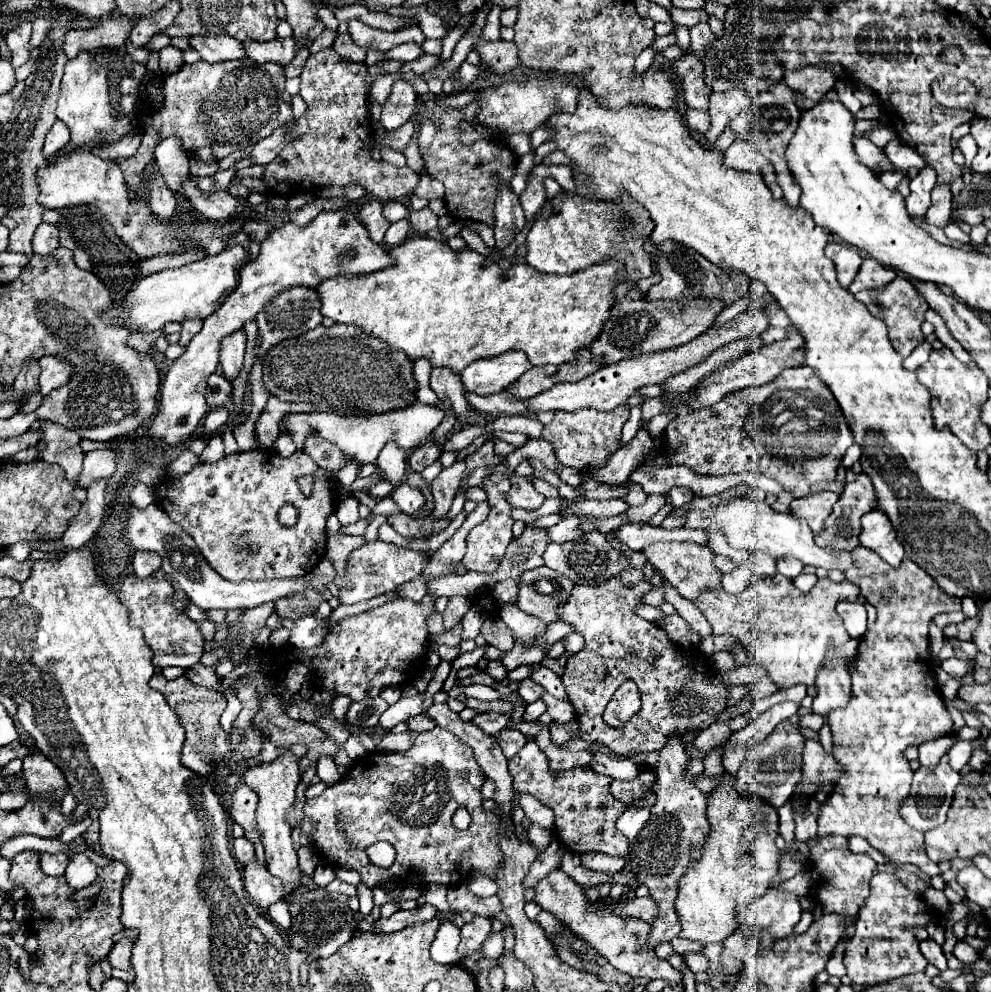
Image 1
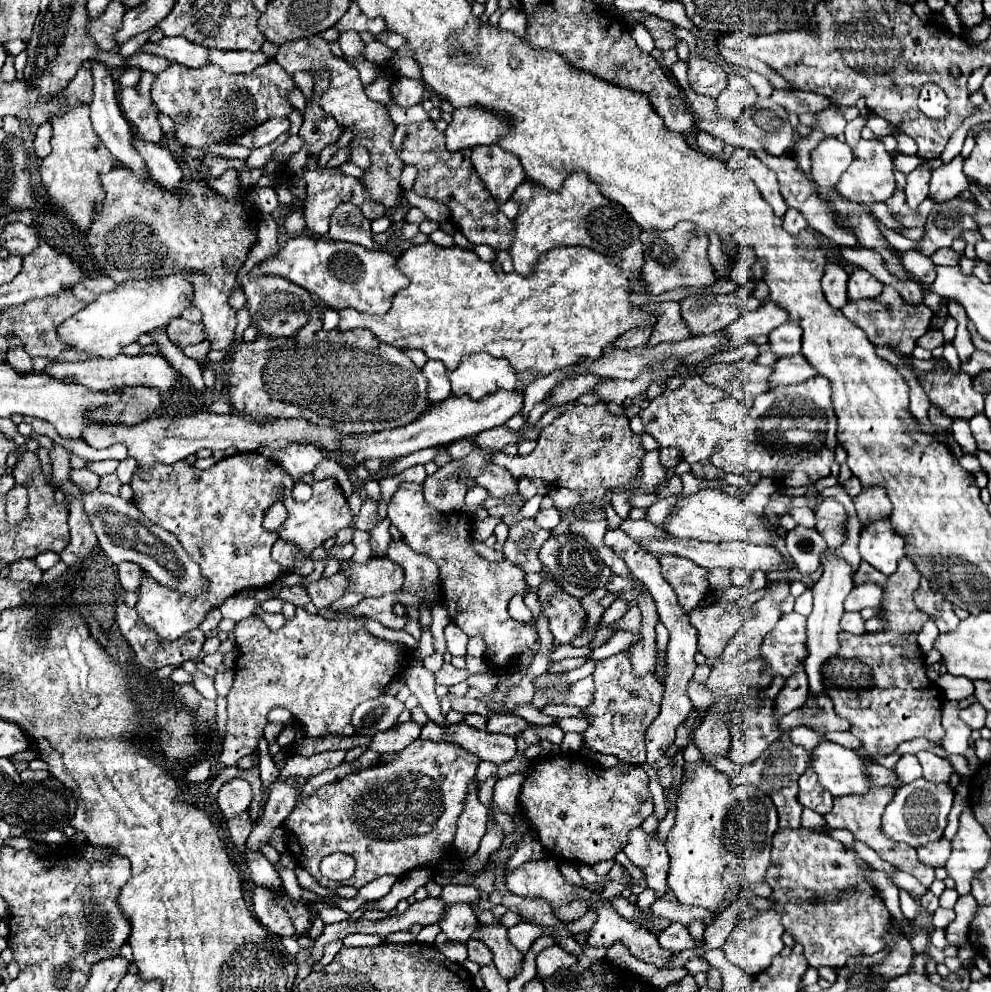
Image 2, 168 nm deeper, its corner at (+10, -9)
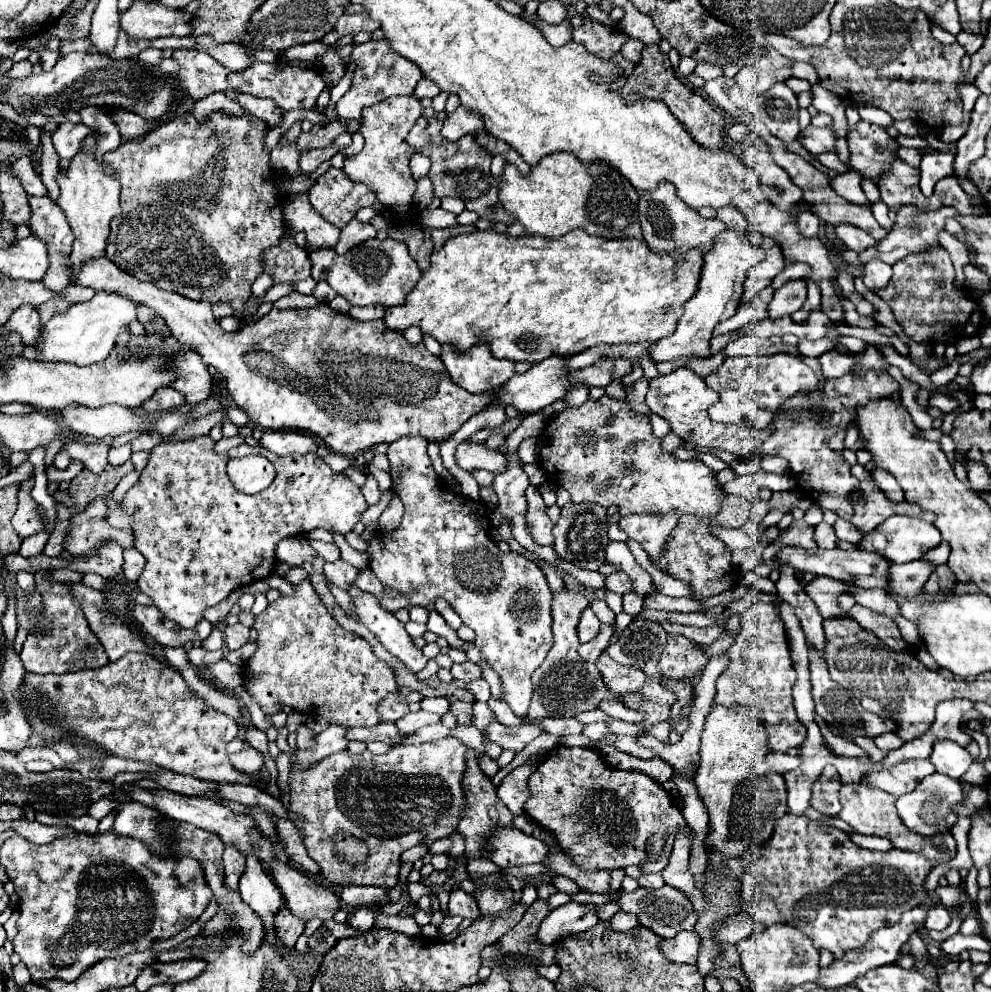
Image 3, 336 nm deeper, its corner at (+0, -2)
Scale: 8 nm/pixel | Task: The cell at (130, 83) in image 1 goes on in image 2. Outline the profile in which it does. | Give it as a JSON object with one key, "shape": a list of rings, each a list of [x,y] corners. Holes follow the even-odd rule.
{"shape":[[[132,67],[132,69],[128,69],[126,73],[122,73],[120,75],[120,79],[118,79],[118,85],[124,89],[124,87],[134,87],[134,85],[138,85],[138,81],[140,81],[140,69],[138,67]]]}

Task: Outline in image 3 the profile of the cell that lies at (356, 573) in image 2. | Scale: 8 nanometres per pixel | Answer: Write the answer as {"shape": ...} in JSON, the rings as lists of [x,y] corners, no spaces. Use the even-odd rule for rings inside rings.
{"shape":[[[404,436],[404,438],[400,438],[400,440],[396,440],[396,442],[390,444],[388,458],[390,458],[390,462],[392,462],[392,474],[398,476],[398,482],[400,482],[400,492],[398,492],[398,494],[400,494],[400,498],[402,498],[402,502],[404,502],[406,512],[404,512],[402,524],[400,524],[396,530],[392,530],[392,532],[382,532],[382,534],[380,534],[380,530],[374,532],[374,536],[372,536],[372,540],[368,542],[368,548],[366,548],[366,554],[368,554],[368,558],[370,558],[370,570],[374,570],[374,574],[378,576],[378,580],[380,580],[384,586],[388,586],[388,588],[392,588],[394,592],[406,596],[406,598],[410,600],[412,606],[424,606],[424,608],[426,608],[426,606],[434,604],[436,598],[448,600],[450,606],[460,614],[462,622],[474,630],[474,634],[476,634],[474,644],[480,648],[482,658],[484,658],[484,660],[496,670],[496,674],[500,676],[502,688],[504,688],[504,700],[506,700],[506,704],[512,708],[512,712],[514,712],[516,716],[522,716],[522,718],[524,718],[524,716],[528,714],[528,706],[530,706],[530,698],[532,698],[532,682],[530,682],[530,676],[532,676],[532,672],[544,662],[548,650],[552,648],[552,614],[550,614],[552,590],[550,590],[550,586],[548,586],[548,582],[546,582],[544,572],[542,572],[532,560],[528,560],[528,558],[524,558],[524,556],[518,556],[518,554],[504,554],[504,552],[500,552],[497,542],[494,542],[494,538],[492,538],[492,526],[487,505],[482,504],[481,500],[474,501],[466,496],[462,496],[462,494],[454,494],[454,492],[446,486],[446,482],[440,480],[440,478],[434,474],[432,462],[430,462],[430,458],[428,458],[428,454],[426,454],[426,446],[428,446],[428,440],[416,438],[416,436]]]}

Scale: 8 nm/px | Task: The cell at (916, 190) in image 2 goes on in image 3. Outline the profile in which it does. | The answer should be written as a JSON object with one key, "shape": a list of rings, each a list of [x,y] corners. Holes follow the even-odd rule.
{"shape":[[[936,150],[932,154],[924,154],[920,164],[920,188],[924,196],[932,194],[932,188],[940,178],[946,178],[952,174],[952,162],[954,162],[952,152]]]}

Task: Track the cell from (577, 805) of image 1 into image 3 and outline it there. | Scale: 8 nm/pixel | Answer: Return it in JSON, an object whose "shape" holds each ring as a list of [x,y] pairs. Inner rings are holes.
{"shape":[[[560,746],[552,750],[530,776],[528,790],[530,796],[524,804],[524,812],[548,828],[558,840],[560,848],[570,854],[574,864],[584,870],[616,870],[630,864],[642,866],[650,860],[646,844],[656,832],[660,832],[664,838],[668,838],[668,834],[676,836],[678,832],[690,832],[690,826],[684,820],[680,808],[656,780],[642,772],[624,772],[608,766],[596,748]]]}

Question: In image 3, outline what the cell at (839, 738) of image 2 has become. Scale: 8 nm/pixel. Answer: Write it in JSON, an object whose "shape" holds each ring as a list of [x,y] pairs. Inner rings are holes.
{"shape":[[[890,732],[890,734],[882,734],[882,736],[878,736],[876,738],[876,746],[880,748],[880,750],[894,750],[894,748],[900,748],[904,744],[904,740],[898,736],[898,734],[894,734],[894,732]]]}

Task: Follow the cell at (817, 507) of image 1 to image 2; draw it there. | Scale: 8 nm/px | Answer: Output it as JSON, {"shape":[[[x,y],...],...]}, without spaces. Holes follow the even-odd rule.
{"shape":[[[834,499],[822,501],[816,509],[816,531],[826,539],[828,547],[840,547],[846,541],[846,511]]]}

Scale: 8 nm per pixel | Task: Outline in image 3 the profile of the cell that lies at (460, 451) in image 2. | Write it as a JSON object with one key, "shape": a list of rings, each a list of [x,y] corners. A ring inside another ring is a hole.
{"shape":[[[602,396],[602,398],[598,398],[598,400],[588,400],[586,404],[582,404],[582,406],[578,406],[578,408],[566,408],[564,412],[556,414],[554,418],[551,417],[547,421],[541,436],[548,436],[548,440],[541,446],[540,464],[544,466],[544,470],[546,470],[548,474],[554,476],[554,480],[559,482],[560,486],[568,490],[570,496],[572,496],[572,502],[576,502],[576,504],[586,500],[586,502],[596,502],[596,504],[606,506],[606,508],[616,506],[618,512],[620,512],[620,516],[628,516],[628,514],[646,514],[646,512],[652,512],[652,514],[666,514],[666,512],[670,512],[670,510],[678,510],[680,516],[682,516],[682,514],[716,516],[718,510],[720,510],[720,498],[718,498],[720,486],[718,486],[718,482],[716,482],[714,472],[712,472],[706,464],[702,464],[700,460],[678,460],[678,458],[674,458],[672,454],[666,454],[666,452],[660,448],[660,440],[652,434],[652,428],[650,428],[650,426],[652,426],[652,424],[650,424],[648,416],[630,410],[630,406],[628,406],[626,402],[622,402],[622,400],[616,400],[616,398],[610,398],[610,396]]]}

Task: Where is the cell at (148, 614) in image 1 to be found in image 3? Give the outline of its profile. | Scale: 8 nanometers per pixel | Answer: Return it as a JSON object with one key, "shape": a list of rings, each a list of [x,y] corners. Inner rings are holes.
{"shape":[[[136,606],[134,618],[160,646],[184,646],[186,642],[203,641],[212,632],[212,624],[205,618],[198,622],[194,630],[184,630],[176,626],[176,622],[164,618],[164,614],[156,610],[156,606]]]}

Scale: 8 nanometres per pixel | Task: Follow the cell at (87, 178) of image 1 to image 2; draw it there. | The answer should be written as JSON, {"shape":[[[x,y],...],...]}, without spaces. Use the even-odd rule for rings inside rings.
{"shape":[[[116,165],[112,171],[108,173],[102,173],[102,189],[104,189],[104,199],[94,207],[94,221],[90,225],[90,245],[92,245],[92,251],[100,263],[100,267],[106,271],[106,275],[110,275],[112,279],[116,281],[130,281],[130,279],[158,279],[158,277],[168,277],[168,275],[174,275],[174,273],[180,273],[182,269],[186,271],[200,271],[200,273],[208,273],[212,279],[204,279],[202,275],[194,275],[192,281],[194,281],[194,305],[202,311],[202,325],[204,325],[204,331],[208,335],[208,341],[210,341],[210,349],[218,349],[218,351],[228,351],[230,345],[232,345],[232,339],[234,339],[234,329],[236,329],[236,311],[228,305],[228,295],[230,291],[238,285],[236,283],[236,271],[244,265],[246,261],[246,255],[250,251],[250,247],[254,245],[256,241],[256,223],[254,219],[244,211],[244,207],[236,201],[228,201],[224,197],[220,197],[214,189],[202,185],[202,181],[194,179],[194,181],[188,181],[182,189],[180,189],[180,199],[174,195],[174,193],[166,193],[162,189],[158,189],[154,185],[152,179],[146,179],[142,181],[140,177],[136,177],[130,169],[122,167],[122,165]]]}

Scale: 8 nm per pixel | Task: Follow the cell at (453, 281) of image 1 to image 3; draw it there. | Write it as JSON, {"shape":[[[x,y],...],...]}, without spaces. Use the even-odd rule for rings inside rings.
{"shape":[[[494,230],[490,232],[474,232],[474,234],[466,234],[466,236],[456,236],[450,238],[442,250],[432,254],[432,264],[430,270],[422,272],[420,282],[416,284],[416,288],[408,294],[406,302],[398,308],[386,308],[386,316],[384,322],[390,330],[404,330],[408,326],[418,326],[424,334],[434,336],[440,344],[448,342],[452,344],[456,350],[468,350],[470,346],[474,346],[478,342],[480,334],[488,334],[490,336],[490,348],[492,354],[496,354],[496,358],[506,358],[512,362],[542,362],[544,358],[550,356],[572,356],[578,354],[594,344],[638,344],[638,342],[658,342],[660,338],[672,336],[676,330],[676,324],[680,320],[680,312],[686,300],[690,300],[696,290],[698,290],[698,282],[700,282],[700,272],[702,272],[702,254],[700,250],[678,250],[678,256],[672,254],[654,254],[644,240],[634,240],[634,238],[624,238],[624,240],[606,240],[600,236],[590,236],[582,230],[574,230],[568,232],[566,236],[560,236],[556,240],[550,238],[540,238],[540,236],[508,236],[508,234],[498,234]]]}

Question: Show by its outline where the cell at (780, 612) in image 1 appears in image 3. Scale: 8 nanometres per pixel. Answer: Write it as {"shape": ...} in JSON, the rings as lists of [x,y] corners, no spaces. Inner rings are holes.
{"shape":[[[916,560],[910,564],[896,564],[890,568],[890,584],[888,592],[902,594],[906,598],[914,598],[914,594],[926,584],[934,566],[926,560]]]}

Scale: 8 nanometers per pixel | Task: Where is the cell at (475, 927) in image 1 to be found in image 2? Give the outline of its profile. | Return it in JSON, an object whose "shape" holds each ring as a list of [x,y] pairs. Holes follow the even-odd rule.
{"shape":[[[464,903],[450,905],[440,923],[440,929],[446,933],[446,937],[450,941],[458,941],[458,943],[468,943],[468,939],[476,927],[478,927],[478,919],[476,919],[472,907],[464,905]]]}

